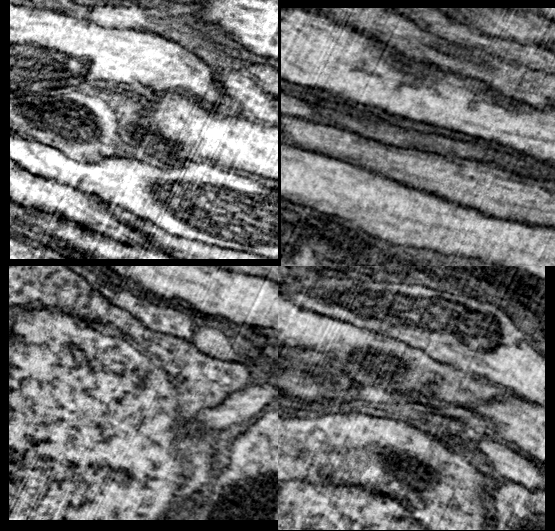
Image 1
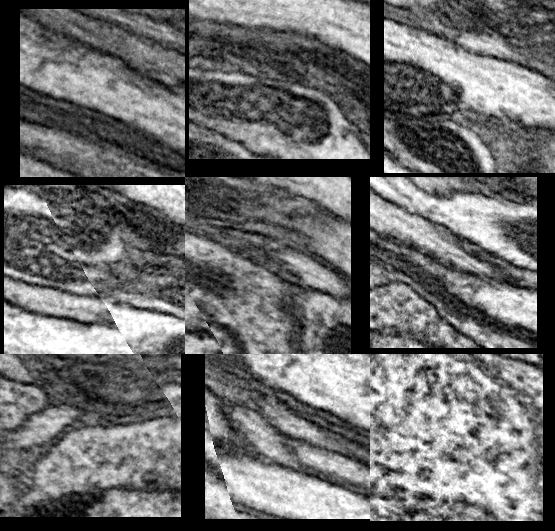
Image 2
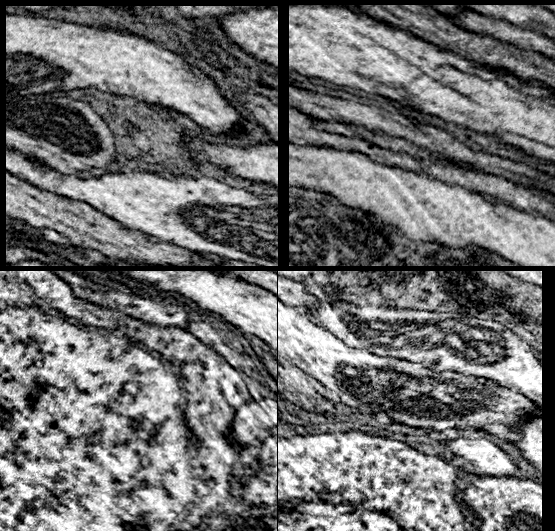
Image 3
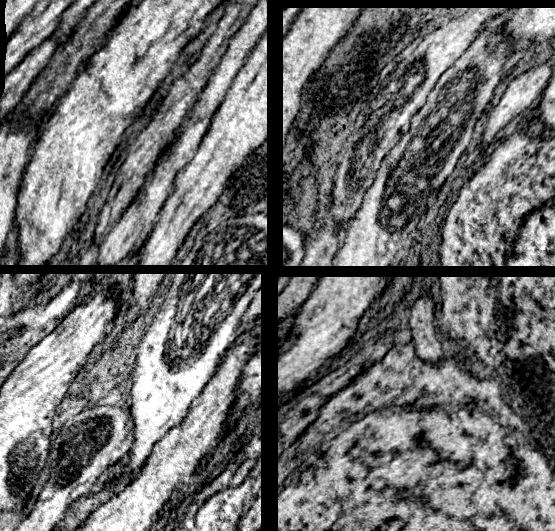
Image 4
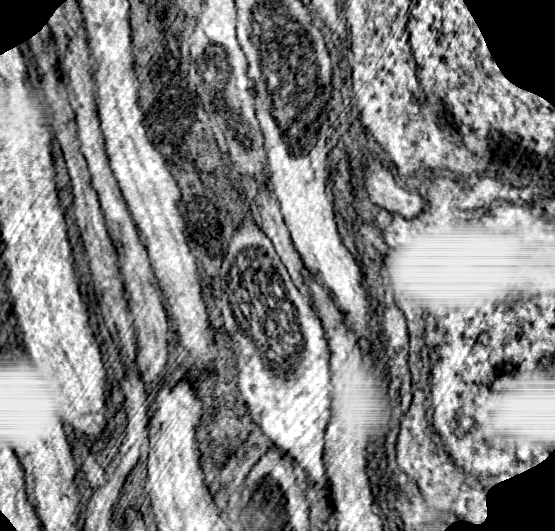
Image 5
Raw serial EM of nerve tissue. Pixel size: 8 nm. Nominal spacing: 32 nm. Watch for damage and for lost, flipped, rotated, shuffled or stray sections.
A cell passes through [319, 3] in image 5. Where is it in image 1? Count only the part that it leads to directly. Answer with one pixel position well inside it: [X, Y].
[517, 468]

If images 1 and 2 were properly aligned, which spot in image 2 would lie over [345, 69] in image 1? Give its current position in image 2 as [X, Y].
[356, 393]

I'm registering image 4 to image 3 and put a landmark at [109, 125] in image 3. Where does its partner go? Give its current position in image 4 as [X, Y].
[89, 405]

